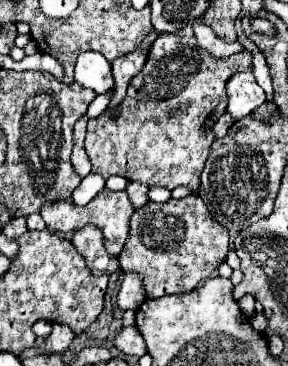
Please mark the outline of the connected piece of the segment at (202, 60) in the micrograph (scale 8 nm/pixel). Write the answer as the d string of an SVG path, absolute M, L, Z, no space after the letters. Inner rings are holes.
M190 23L176 33L160 33L150 47L146 65L128 85L128 93L118 107L118 119L104 111L100 117L88 121L86 153L92 161L92 173L102 175L104 179L108 179L110 175L120 175L128 181L140 181L148 187L160 185L170 191L178 185L186 185L188 189L196 191L200 185L200 173L204 169L208 149L214 141L212 127L228 107L226 81L238 71L252 71L250 51L240 51L236 55L230 55L228 59L214 59L208 51L198 49ZM174 107L180 107L180 111L170 113L170 109Z

